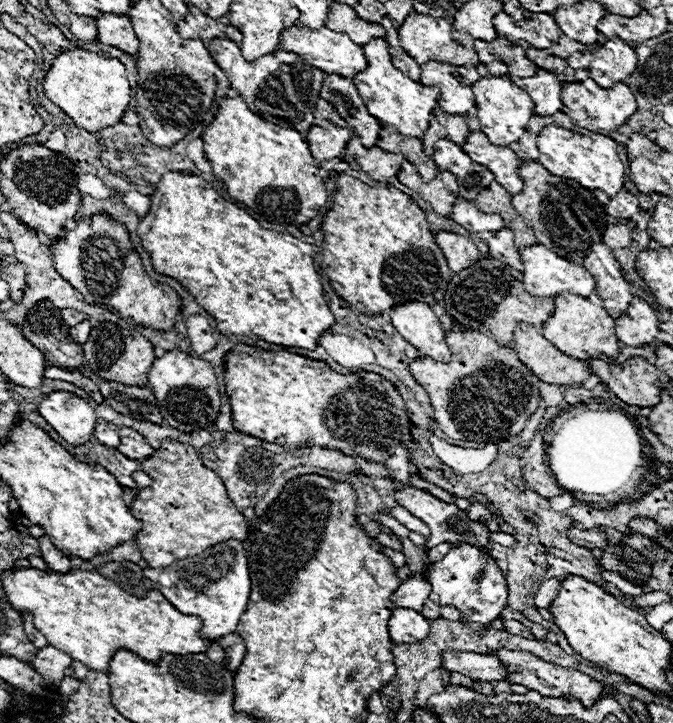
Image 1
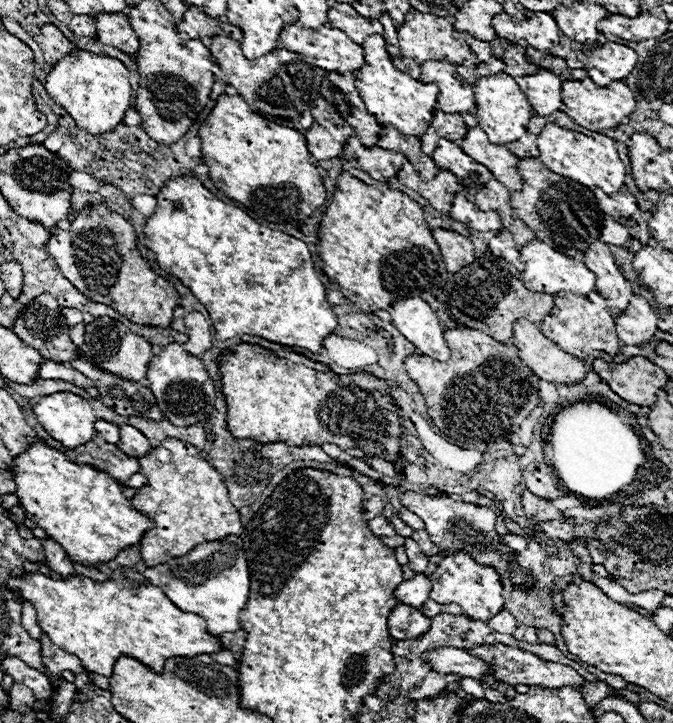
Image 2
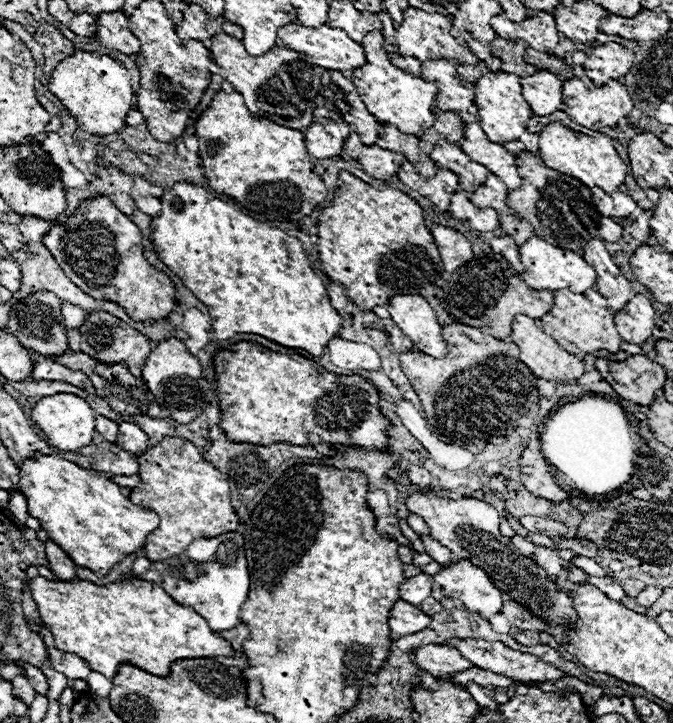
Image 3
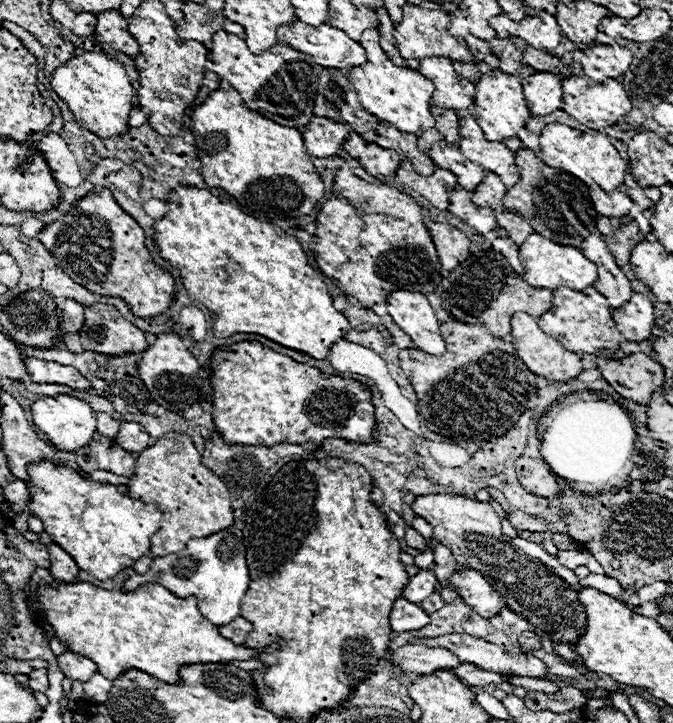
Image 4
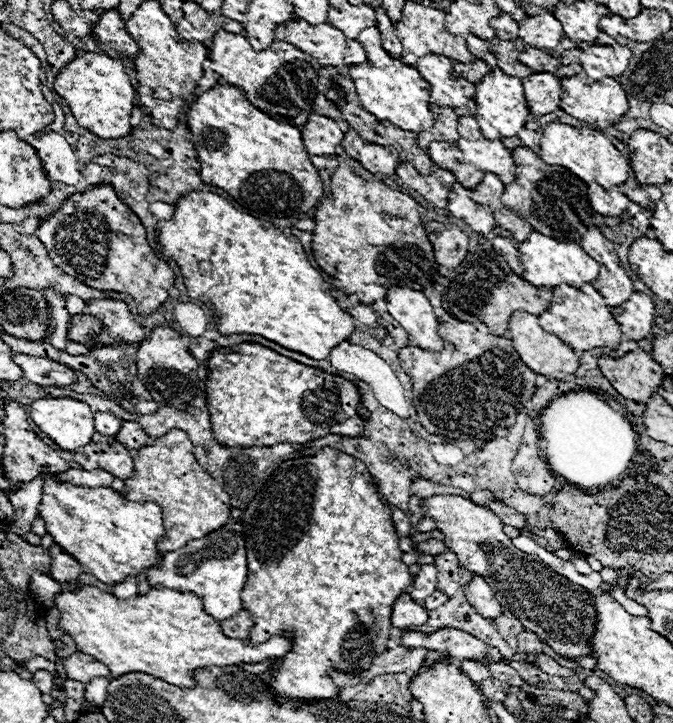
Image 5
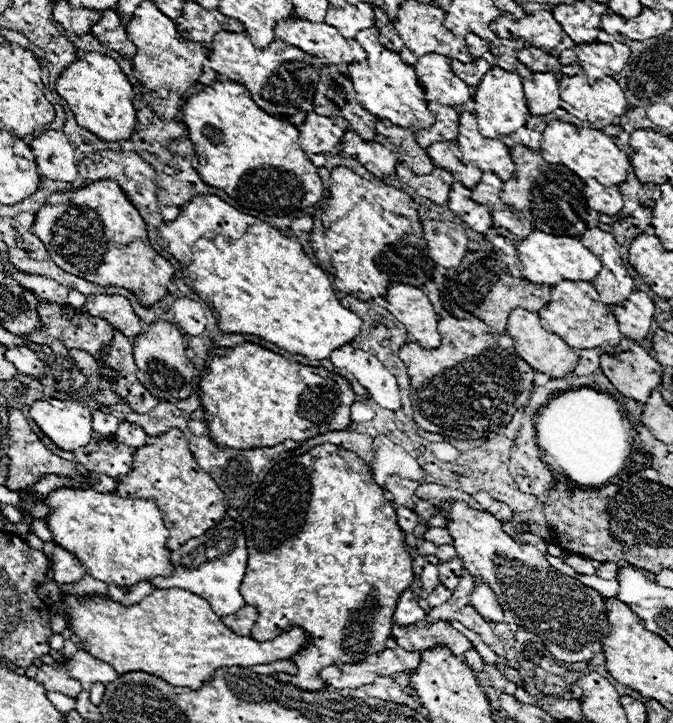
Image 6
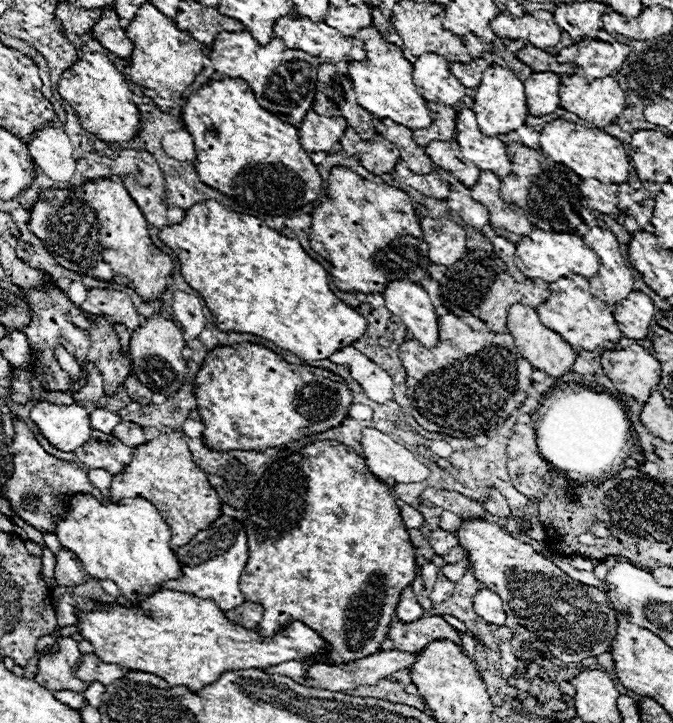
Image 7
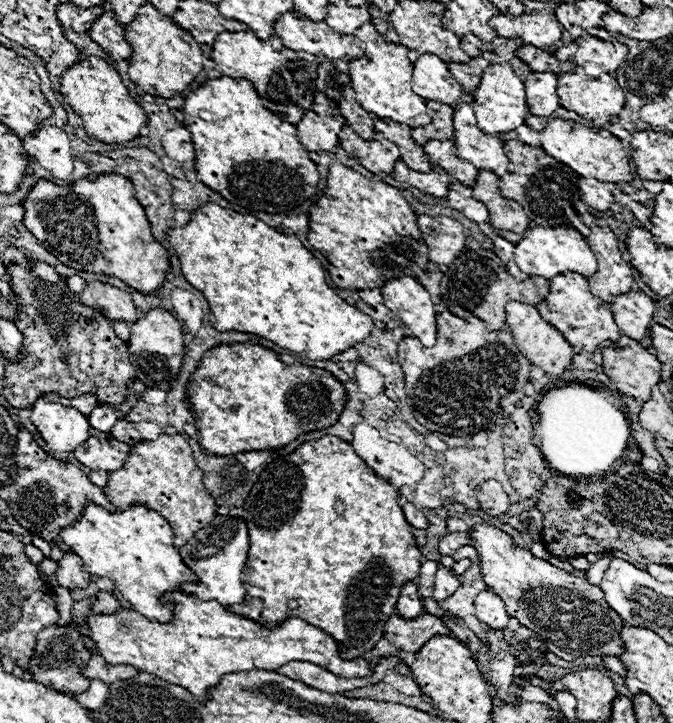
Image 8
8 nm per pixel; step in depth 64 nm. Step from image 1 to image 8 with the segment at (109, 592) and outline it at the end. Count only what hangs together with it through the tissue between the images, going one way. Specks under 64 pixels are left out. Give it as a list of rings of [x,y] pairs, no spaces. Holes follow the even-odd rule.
[[[168,592],[162,596],[162,602],[168,600],[174,604],[174,612],[172,612],[172,620],[162,624],[162,622],[150,622],[146,616],[138,614],[136,610],[118,610],[114,614],[92,614],[86,620],[86,630],[88,630],[88,638],[96,644],[96,652],[108,662],[108,664],[128,664],[134,666],[140,672],[148,672],[148,674],[156,674],[158,678],[174,684],[174,686],[182,686],[186,688],[190,694],[194,694],[196,698],[206,698],[206,690],[216,686],[220,682],[220,678],[228,672],[244,672],[244,670],[252,670],[252,668],[260,668],[260,670],[274,670],[280,668],[282,664],[288,664],[292,660],[302,660],[302,662],[312,662],[312,664],[320,664],[324,668],[328,668],[334,674],[342,674],[342,676],[368,676],[372,674],[370,664],[364,662],[364,658],[358,660],[342,660],[338,656],[338,646],[336,642],[322,630],[306,624],[300,618],[288,618],[286,622],[282,622],[280,626],[268,630],[252,620],[240,618],[230,614],[226,608],[222,608],[222,604],[214,602],[214,600],[198,600],[192,594],[182,594],[182,592]]]

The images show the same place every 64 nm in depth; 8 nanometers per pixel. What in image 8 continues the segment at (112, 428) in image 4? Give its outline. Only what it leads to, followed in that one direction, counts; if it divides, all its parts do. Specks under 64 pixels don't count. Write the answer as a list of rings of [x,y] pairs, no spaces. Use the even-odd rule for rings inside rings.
[[[96,406],[88,414],[88,424],[100,432],[110,432],[116,422],[118,422],[118,416],[108,406]]]

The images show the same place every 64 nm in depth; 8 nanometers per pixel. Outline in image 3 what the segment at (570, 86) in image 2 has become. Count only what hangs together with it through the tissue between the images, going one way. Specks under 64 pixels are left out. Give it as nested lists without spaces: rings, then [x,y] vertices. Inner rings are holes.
[[[587,76],[581,78],[574,77],[572,79],[563,82],[562,86],[562,102],[568,106],[566,114],[580,126],[586,126],[590,130],[600,130],[600,128],[614,128],[618,126],[618,122],[622,118],[626,118],[632,108],[634,108],[634,102],[632,98],[628,96],[628,90],[622,82],[618,80],[608,80],[604,86],[595,86],[592,80]]]

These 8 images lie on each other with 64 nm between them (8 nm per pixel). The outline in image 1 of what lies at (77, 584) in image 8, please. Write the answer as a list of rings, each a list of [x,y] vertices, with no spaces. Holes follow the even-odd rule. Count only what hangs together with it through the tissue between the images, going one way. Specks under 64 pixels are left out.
[[[40,536],[40,538],[38,538],[38,544],[40,544],[40,556],[44,558],[44,562],[46,562],[52,570],[56,570],[56,572],[68,572],[68,570],[72,568],[70,558],[68,558],[62,550],[58,550],[58,548],[50,542],[48,536]]]

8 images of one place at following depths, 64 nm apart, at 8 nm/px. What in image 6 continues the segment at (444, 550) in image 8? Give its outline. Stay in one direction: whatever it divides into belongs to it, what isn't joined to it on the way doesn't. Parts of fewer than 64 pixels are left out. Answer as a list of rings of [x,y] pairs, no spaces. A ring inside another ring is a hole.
[[[438,527],[427,529],[424,533],[424,540],[433,542],[437,545],[452,545],[452,538],[448,536],[446,529]]]

